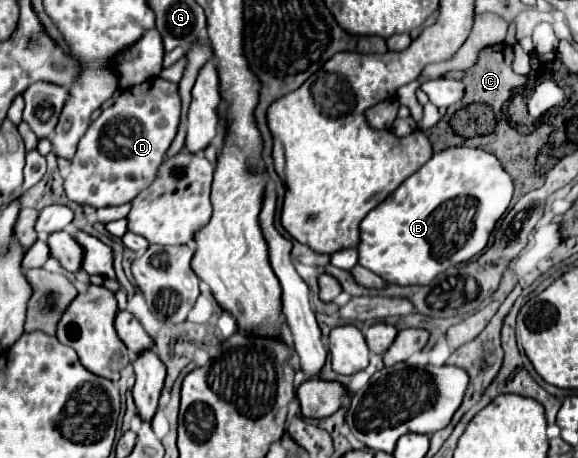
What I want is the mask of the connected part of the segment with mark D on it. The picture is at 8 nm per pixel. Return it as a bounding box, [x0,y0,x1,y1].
[64,77,180,209]

